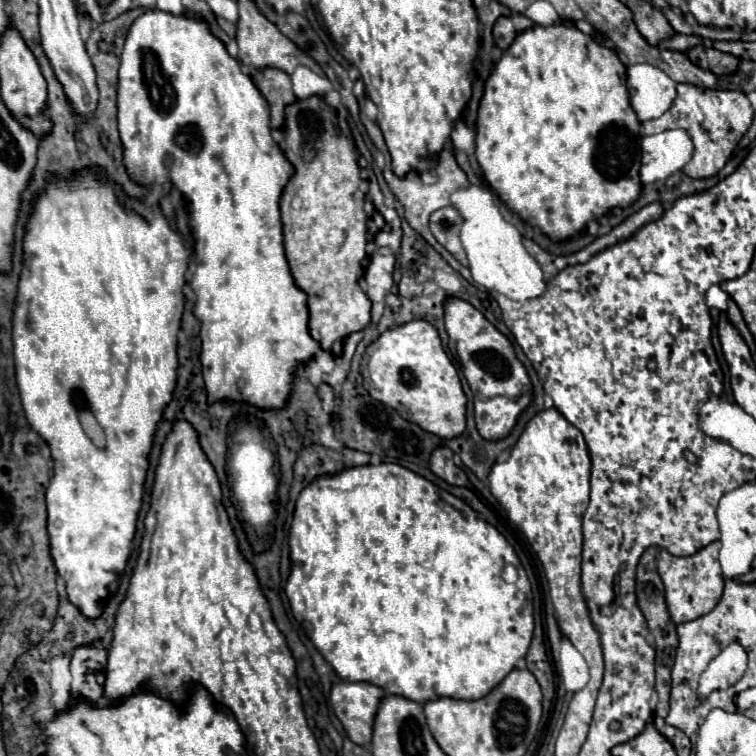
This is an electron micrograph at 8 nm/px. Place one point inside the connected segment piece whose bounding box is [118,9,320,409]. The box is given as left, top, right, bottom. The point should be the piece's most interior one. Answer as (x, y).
(186, 112)

